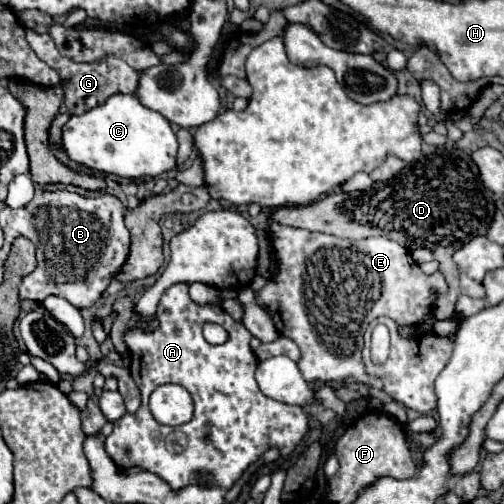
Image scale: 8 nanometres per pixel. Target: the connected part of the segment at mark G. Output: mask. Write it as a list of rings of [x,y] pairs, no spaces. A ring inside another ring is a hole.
[[[26,29],[26,41],[32,47],[32,51],[38,55],[38,59],[42,59],[44,63],[48,63],[50,67],[54,67],[62,79],[62,89],[64,89],[64,103],[70,111],[70,115],[82,115],[90,109],[94,109],[96,105],[104,105],[108,97],[116,95],[116,93],[128,93],[134,95],[138,89],[138,77],[140,73],[134,71],[128,63],[124,63],[118,57],[106,57],[102,63],[74,63],[72,59],[66,59],[62,55],[58,55],[58,49],[54,47],[54,41],[50,39],[48,33],[36,33],[32,29]]]

